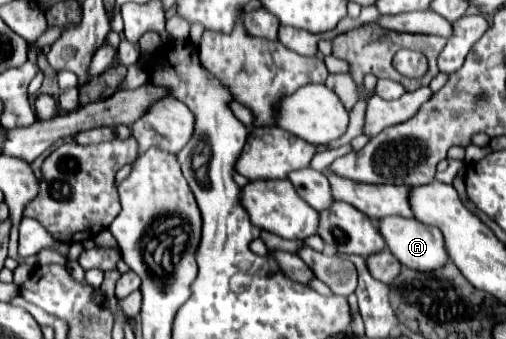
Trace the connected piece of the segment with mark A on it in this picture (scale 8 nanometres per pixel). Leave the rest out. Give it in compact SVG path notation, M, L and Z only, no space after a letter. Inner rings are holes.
M388 216L380 222L378 226L380 234L386 240L386 246L390 248L390 252L402 262L402 266L412 268L412 270L420 270L420 272L430 272L430 270L438 270L440 266L444 266L444 262L448 262L448 250L444 246L444 236L438 228L432 228L428 224L418 222L416 218L400 218L400 216Z

